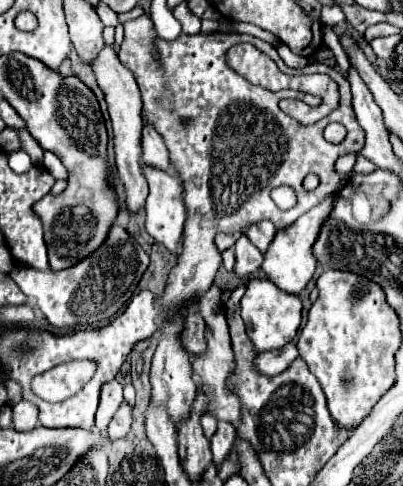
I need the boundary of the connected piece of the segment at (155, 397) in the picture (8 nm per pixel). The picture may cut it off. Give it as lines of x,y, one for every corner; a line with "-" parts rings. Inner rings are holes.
140,16
124,24
124,40
118,50
120,62
134,74
142,92
142,116
152,124
170,150
172,172
182,180
186,200
186,226
184,226
184,248
178,254
176,266
168,274
166,290
160,298
160,336
152,360
150,404
166,408
170,420
178,428
192,412
192,404
198,394
196,380
192,378
190,352
182,344
182,328
186,322
186,304
202,296
222,264
220,252
214,246
216,232
246,230
252,224
270,220
276,228
288,228
302,214
330,196
340,182
334,172
334,162
344,154
358,154
364,146
364,130
356,122
352,110
352,94
348,80
334,68
314,62
306,68
288,68
278,56
276,48
268,42
250,34
180,34
176,40
166,42
158,38
150,16
-
238,42
250,42
268,54
284,74
328,74
340,92
338,108
312,126
300,126
292,118
284,116
278,108
282,98
288,98
286,90
270,92
250,84
234,70
224,64
224,52
-
154,48
160,52
162,62
152,58
-
154,88
166,88
154,100
-
328,124
344,124
348,136
340,144
324,140
322,132
-
306,174
318,174
320,186
314,192
302,188
-
276,186
294,188
298,202
290,210
278,210
270,192

